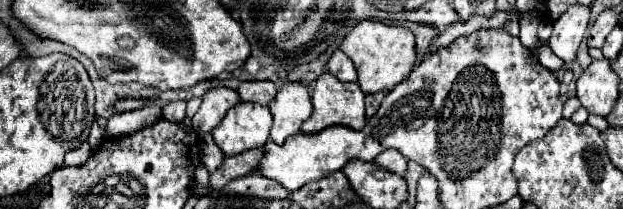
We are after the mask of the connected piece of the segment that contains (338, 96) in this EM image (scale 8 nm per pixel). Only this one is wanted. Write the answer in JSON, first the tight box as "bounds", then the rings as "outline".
{"bounds":[301,72,365,134],"outline":[[[325,72],[313,86],[313,116],[301,126],[301,132],[315,134],[327,126],[341,124],[353,130],[361,130],[365,118],[365,94],[357,82],[341,82],[333,74]]]}

